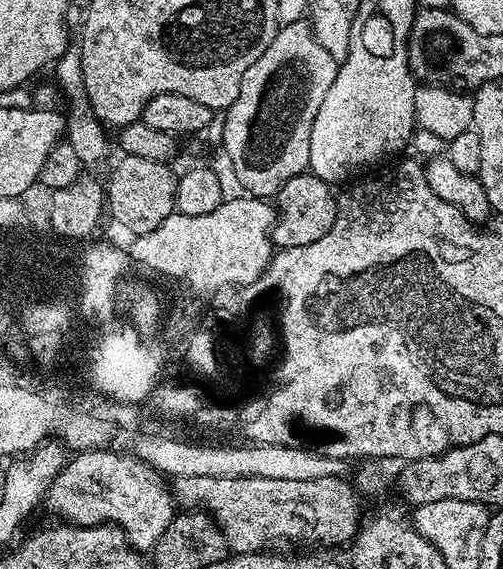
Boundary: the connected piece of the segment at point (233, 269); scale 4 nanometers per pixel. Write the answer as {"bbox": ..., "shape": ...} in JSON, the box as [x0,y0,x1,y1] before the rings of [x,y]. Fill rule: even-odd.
{"bbox":[130,196,278,283],"shape":[[[243,196],[244,198],[229,197],[214,212],[206,212],[206,216],[186,216],[173,213],[165,222],[158,224],[154,232],[146,232],[135,239],[130,246],[130,253],[137,263],[149,266],[160,274],[169,274],[184,283],[188,278],[196,282],[196,274],[204,278],[204,282],[252,282],[261,281],[262,275],[272,261],[274,253],[274,241],[272,239],[272,227],[276,224],[278,213],[271,201],[255,196]]]}

